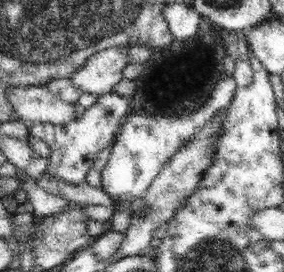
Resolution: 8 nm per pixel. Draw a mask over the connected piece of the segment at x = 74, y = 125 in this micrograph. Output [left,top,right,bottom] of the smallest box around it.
[30,92,130,186]

